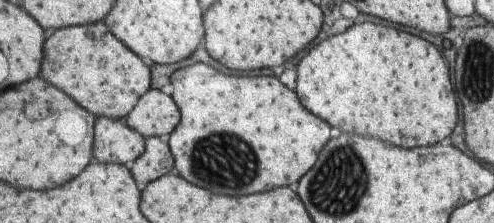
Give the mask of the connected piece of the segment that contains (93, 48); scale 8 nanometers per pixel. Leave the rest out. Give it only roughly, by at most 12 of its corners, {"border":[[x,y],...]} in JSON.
{"border":[[105,23],[48,32],[40,76],[125,119],[151,68]]}

